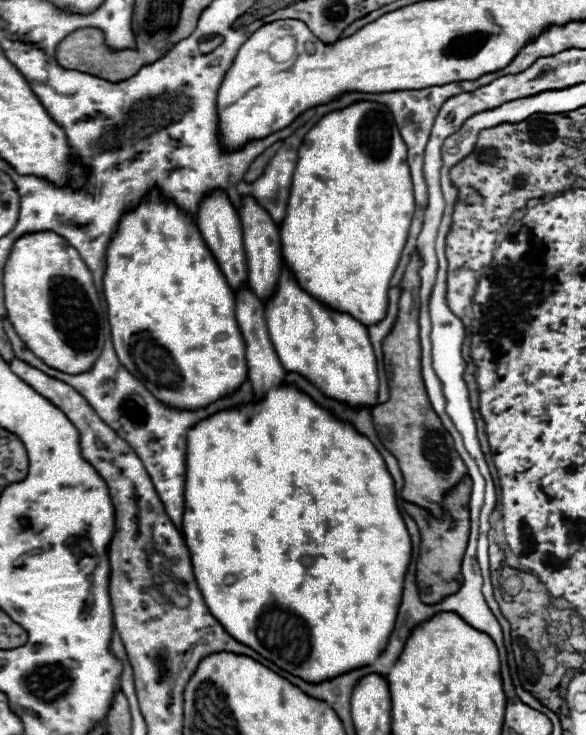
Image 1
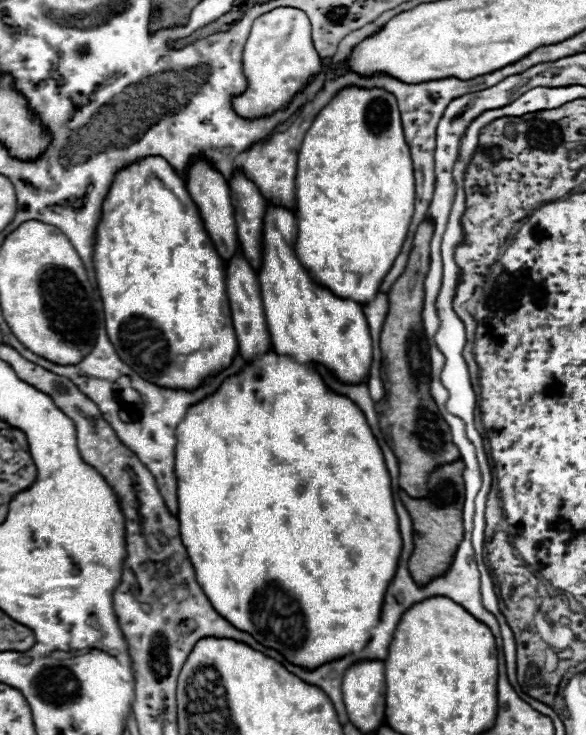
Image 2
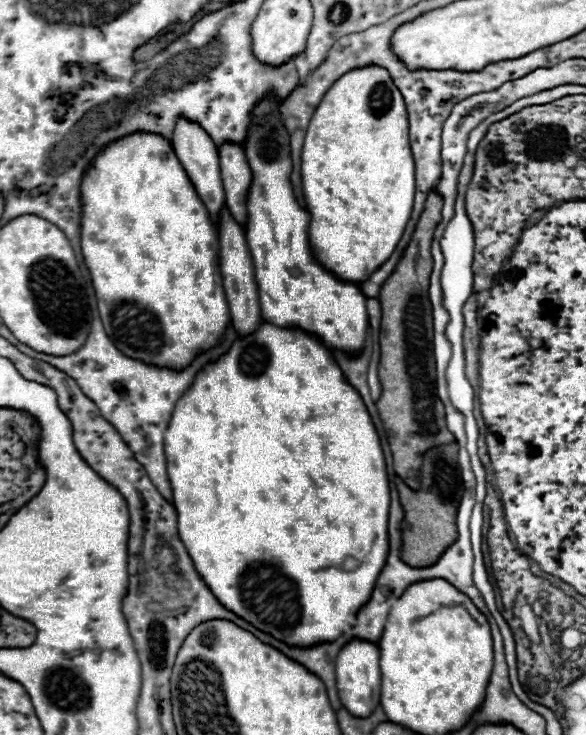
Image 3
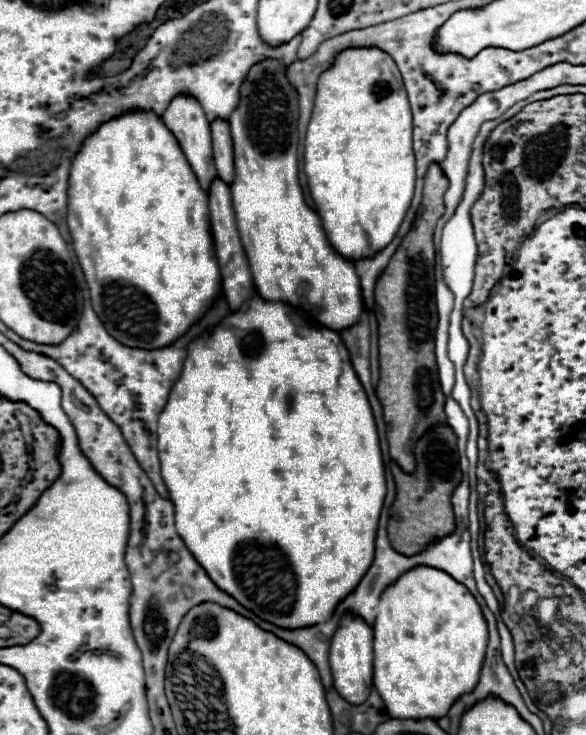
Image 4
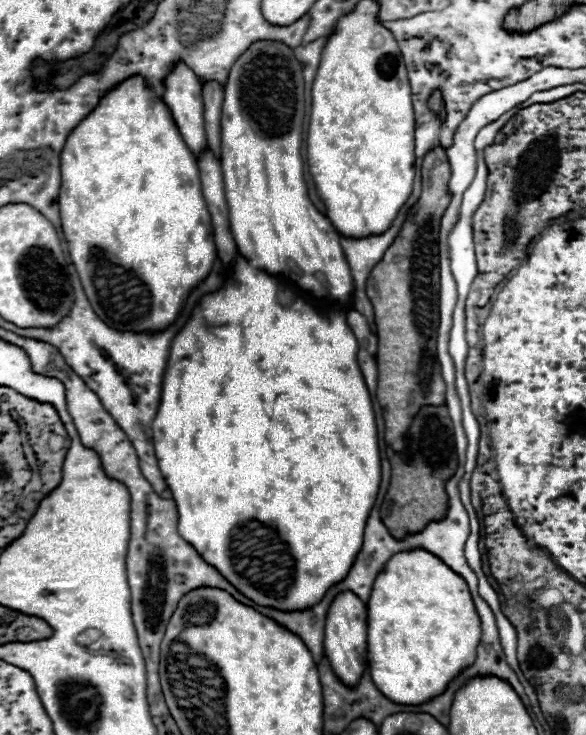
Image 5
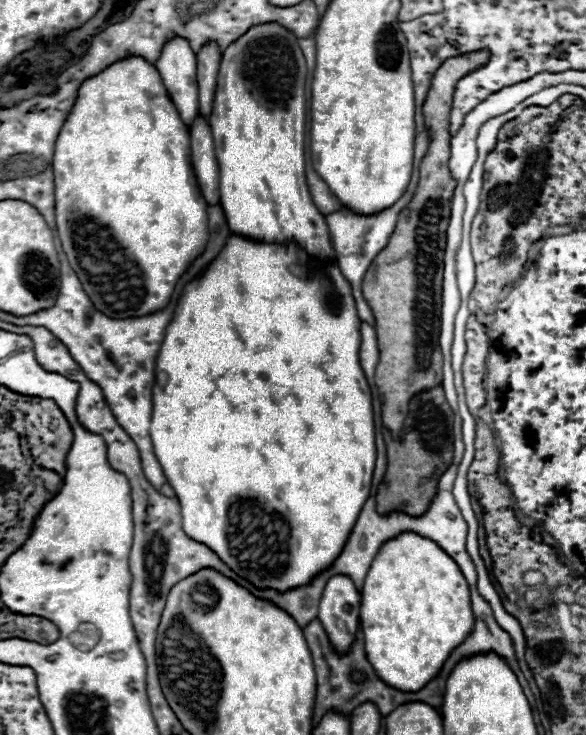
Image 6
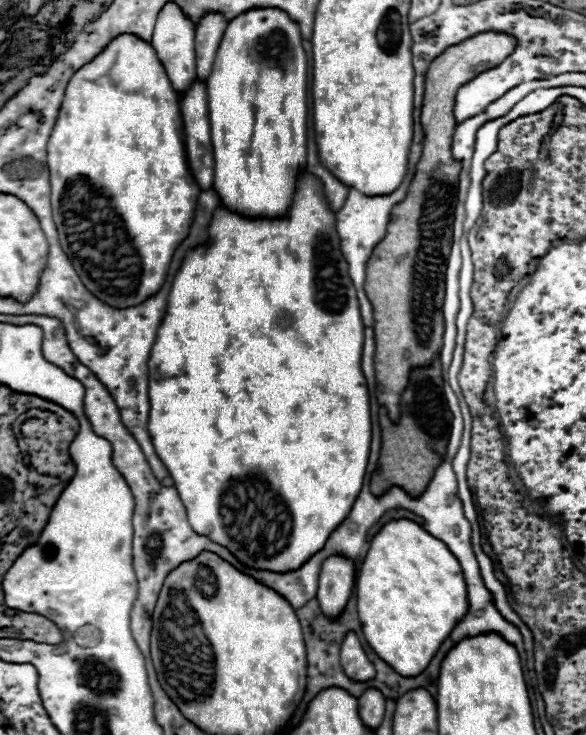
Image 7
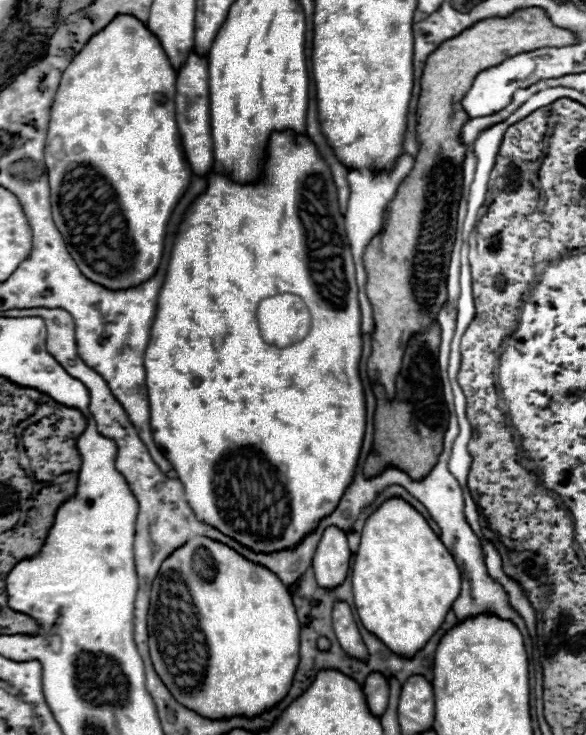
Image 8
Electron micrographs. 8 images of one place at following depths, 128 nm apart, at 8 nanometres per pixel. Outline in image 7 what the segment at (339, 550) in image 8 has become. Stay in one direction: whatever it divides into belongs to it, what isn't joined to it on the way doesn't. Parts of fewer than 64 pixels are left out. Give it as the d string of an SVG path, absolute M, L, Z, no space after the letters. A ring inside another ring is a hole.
M330 556L324 560L320 578L318 578L318 602L324 614L338 616L346 606L352 586L354 586L356 568L346 556Z

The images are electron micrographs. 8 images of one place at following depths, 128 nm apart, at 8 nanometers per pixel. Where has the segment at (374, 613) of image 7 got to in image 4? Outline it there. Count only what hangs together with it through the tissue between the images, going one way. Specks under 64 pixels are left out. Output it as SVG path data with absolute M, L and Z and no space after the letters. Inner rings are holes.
M416 566L382 592L374 620L374 688L392 718L446 716L454 700L478 682L488 626L476 598L448 572Z

